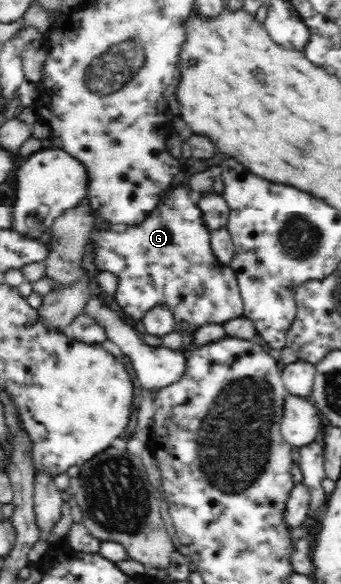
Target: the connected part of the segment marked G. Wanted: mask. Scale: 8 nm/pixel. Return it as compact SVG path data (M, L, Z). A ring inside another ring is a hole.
M185 178L177 182L175 189L167 192L167 200L151 210L141 224L135 224L125 230L111 230L109 226L98 225L89 234L92 244L93 273L111 272L117 276L116 292L112 298L119 303L125 315L142 321L143 317L155 306L165 305L175 319L175 332L187 332L191 335L198 328L208 324L223 324L244 316L244 302L240 295L236 272L229 265L221 265L210 243L210 230L206 227L203 211L192 202ZM186 322L188 329L181 330L179 324Z

